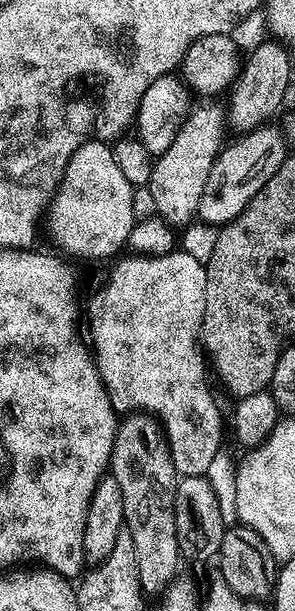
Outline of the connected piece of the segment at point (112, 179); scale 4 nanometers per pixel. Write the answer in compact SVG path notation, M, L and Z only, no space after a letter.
M90 140L83 143L76 152L69 157L65 165L65 174L56 187L47 206L49 214L49 234L58 246L58 251L66 250L77 258L109 258L112 254L120 255L126 249L129 233L135 221L133 217L134 183L129 183L123 167L117 163L113 150L108 141Z

